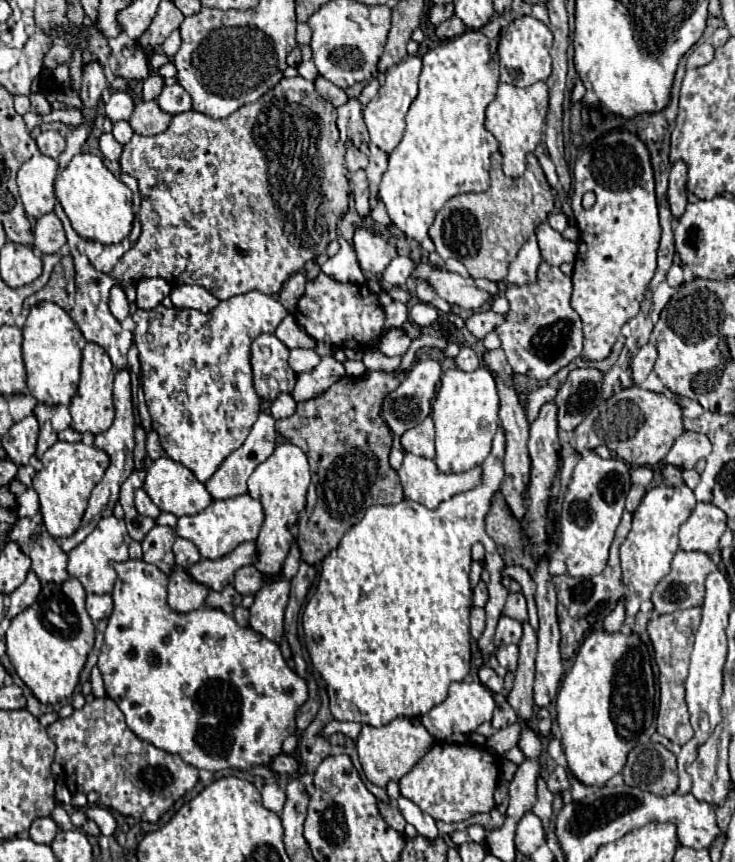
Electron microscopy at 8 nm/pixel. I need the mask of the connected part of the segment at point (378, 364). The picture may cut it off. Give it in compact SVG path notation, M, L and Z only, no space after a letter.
M376 348L366 351L362 361L364 365L366 365L368 373L370 373L370 371L392 371L392 369L398 367L400 359L402 359L402 357L388 357L388 355L384 355L382 351Z

